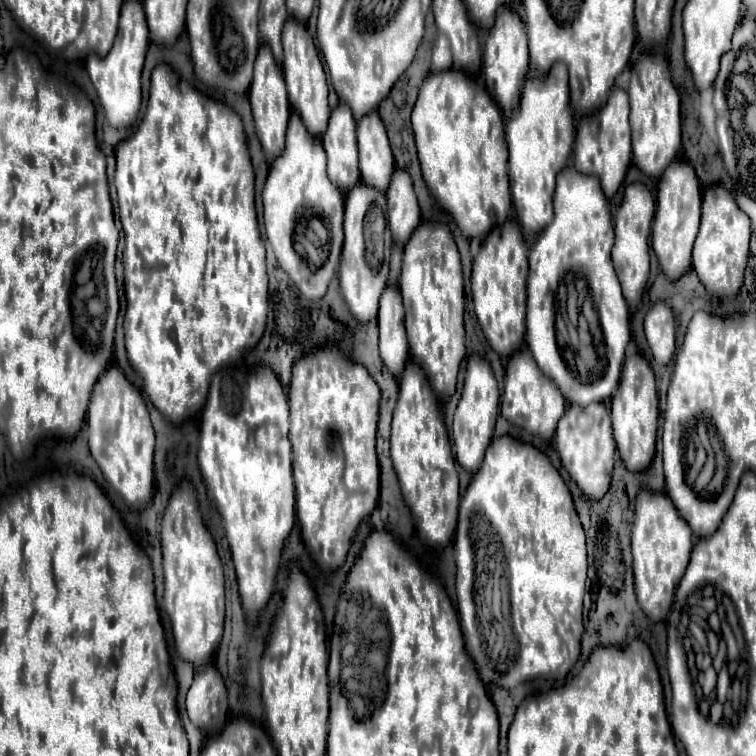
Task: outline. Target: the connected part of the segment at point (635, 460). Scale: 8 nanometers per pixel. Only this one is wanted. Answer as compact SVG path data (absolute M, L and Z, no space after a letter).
M630 348L626 354L620 388L612 396L610 410L612 410L612 428L614 428L616 448L620 452L624 466L630 472L644 472L656 454L658 394L656 394L656 384L654 384L654 372L636 348Z

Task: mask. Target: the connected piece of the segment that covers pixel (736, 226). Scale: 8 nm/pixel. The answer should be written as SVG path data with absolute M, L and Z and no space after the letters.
M722 186L706 188L702 198L700 232L692 252L692 268L708 294L718 298L730 298L738 294L744 282L744 270L750 254L750 234L750 218L738 208L734 196Z

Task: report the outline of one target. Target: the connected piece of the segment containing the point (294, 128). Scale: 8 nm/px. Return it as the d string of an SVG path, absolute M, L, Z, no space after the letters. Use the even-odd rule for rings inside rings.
M292 112L288 132L286 132L286 152L272 162L270 166L270 180L266 180L264 192L264 228L268 242L282 266L282 270L290 276L290 280L296 284L296 288L302 292L308 300L320 300L326 294L326 288L334 276L340 250L342 250L342 216L344 216L344 194L330 182L326 174L326 152L320 144L320 140L310 140L310 134L306 128L302 128L302 120L298 120L298 114ZM302 210L306 210L310 216L316 216L320 220L326 218L326 226L330 230L330 254L326 258L326 284L312 284L314 270L310 264L296 252L294 248L294 224L300 218Z

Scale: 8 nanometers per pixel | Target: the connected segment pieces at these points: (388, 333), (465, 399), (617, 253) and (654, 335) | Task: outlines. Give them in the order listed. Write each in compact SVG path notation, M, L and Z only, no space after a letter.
M388 286L386 292L382 294L378 328L380 328L380 358L388 372L396 380L400 380L410 354L406 344L406 328L402 324L402 296L398 296L396 288Z
M474 354L468 360L462 398L458 402L458 408L454 414L454 426L452 426L456 460L466 472L474 474L480 468L482 456L484 456L488 444L492 442L492 432L494 432L494 424L496 424L496 416L498 416L498 398L500 398L500 392L498 392L498 384L496 384L490 364L484 358Z
M630 184L624 192L624 202L616 212L614 218L614 234L616 234L616 244L612 248L612 262L616 268L616 274L622 284L622 294L624 300L634 312L638 304L642 302L642 292L648 282L650 274L650 250L648 250L648 234L654 218L654 200L644 184Z
M656 302L646 314L644 330L654 360L660 364L668 364L674 356L674 332L676 332L674 314L670 306L664 302Z

